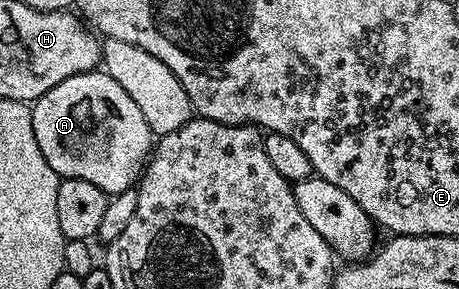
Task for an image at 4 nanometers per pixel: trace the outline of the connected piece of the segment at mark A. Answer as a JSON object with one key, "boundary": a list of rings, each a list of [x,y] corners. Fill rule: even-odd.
{"boundary":[[[93,71],[74,75],[46,91],[31,106],[34,139],[38,139],[38,148],[50,167],[62,179],[82,179],[94,183],[103,193],[115,195],[133,188],[139,182],[144,167],[154,148],[154,134],[146,123],[142,111],[134,104],[134,99],[122,91],[114,79],[103,71]]]}

